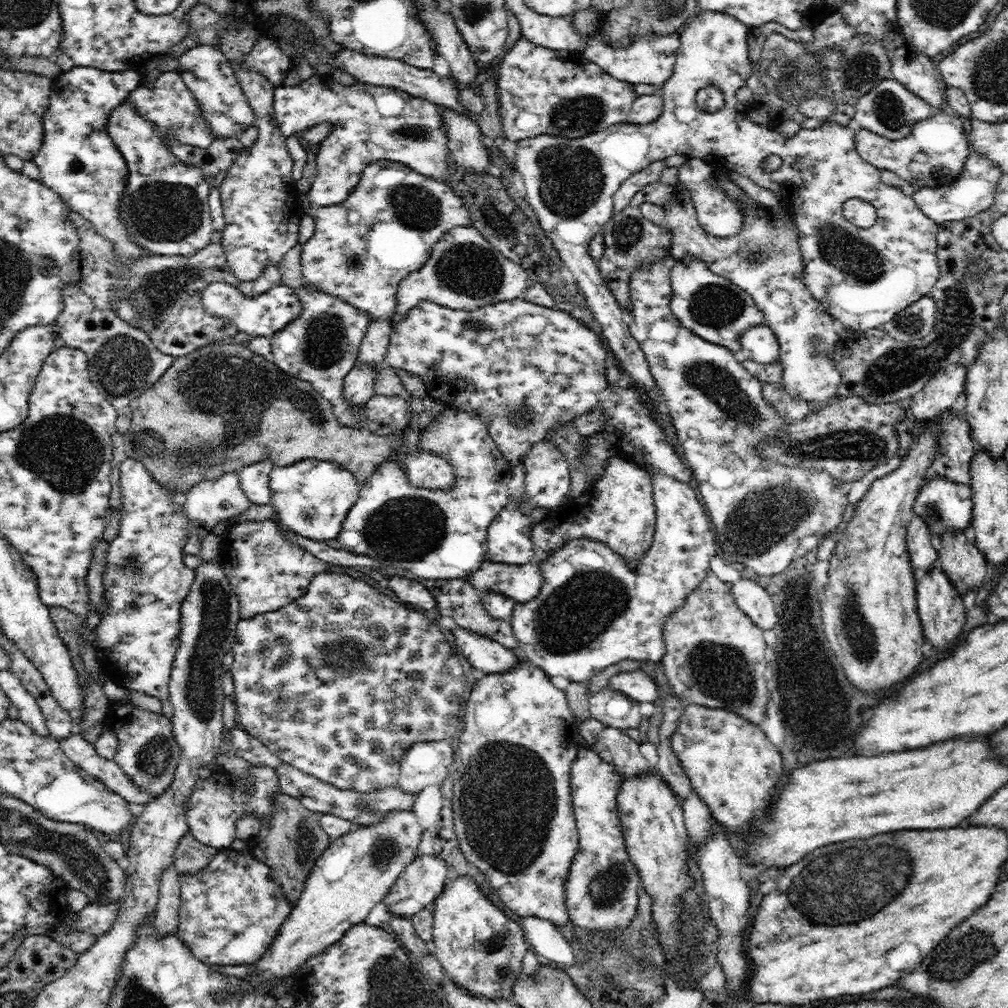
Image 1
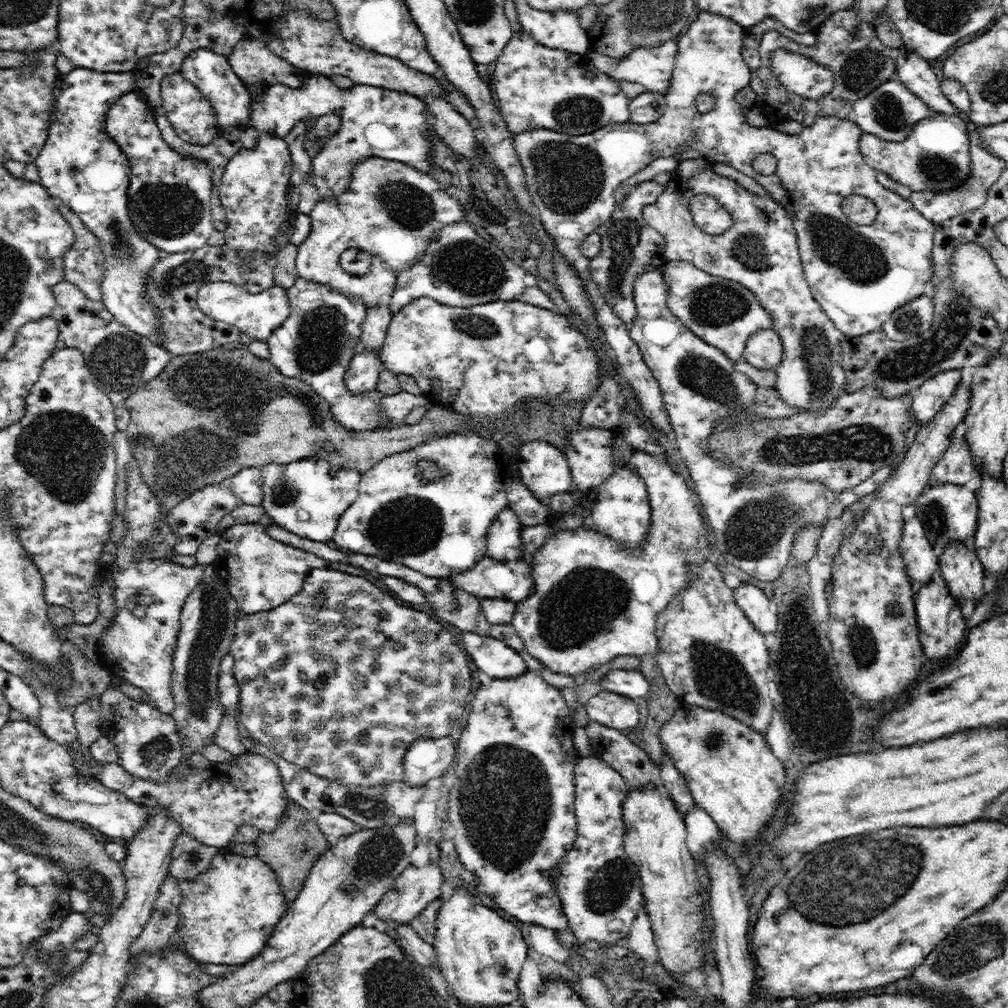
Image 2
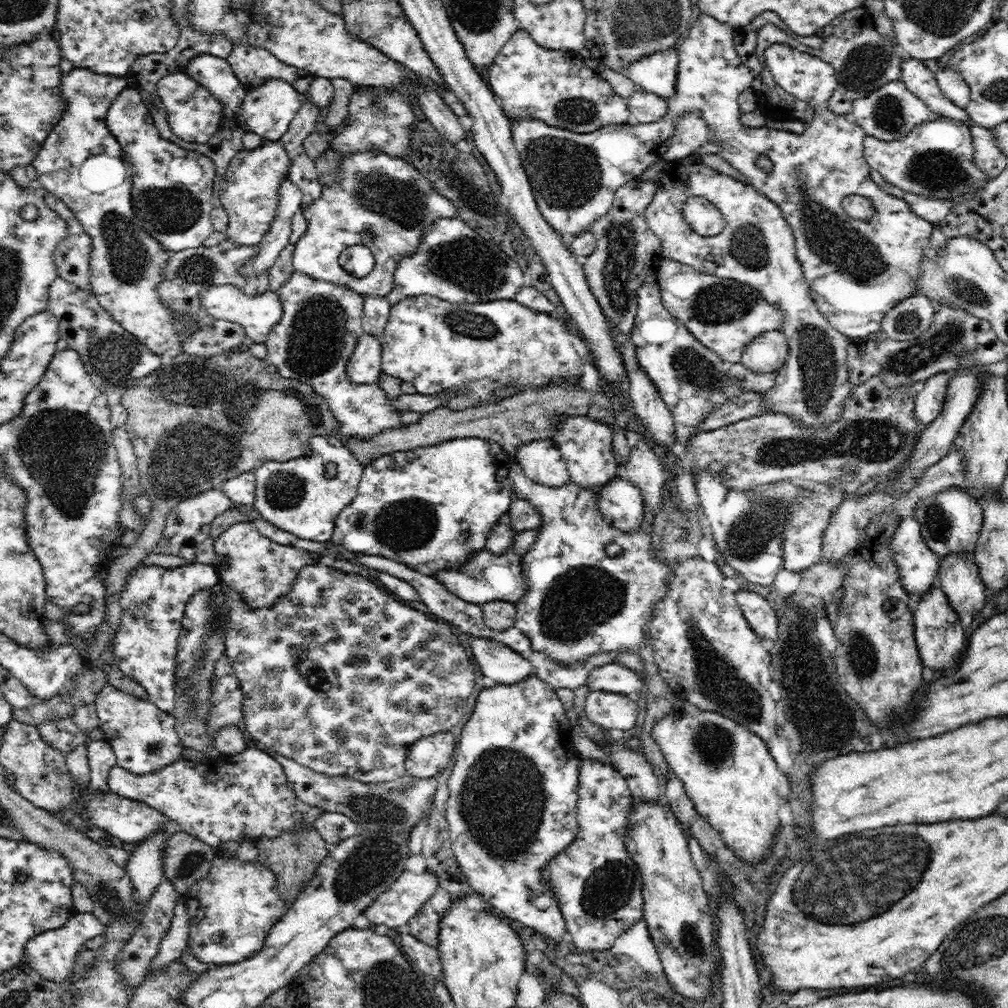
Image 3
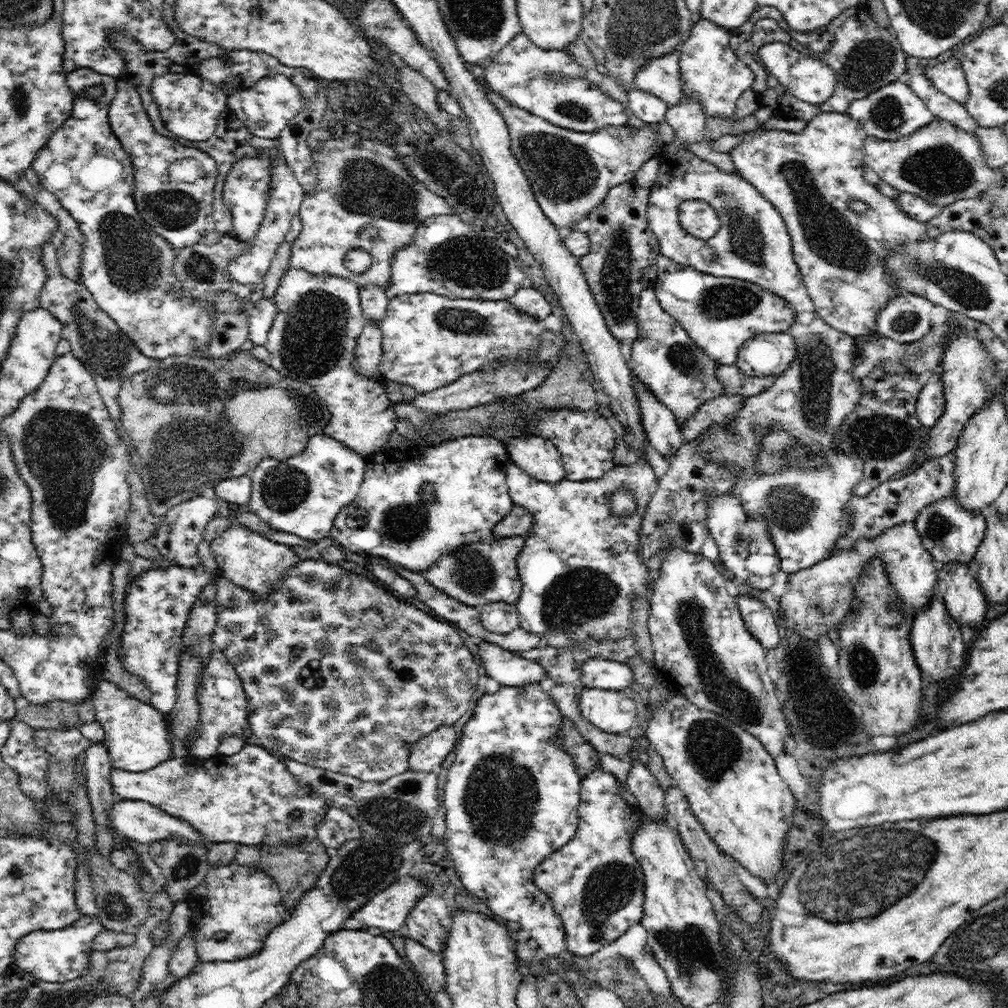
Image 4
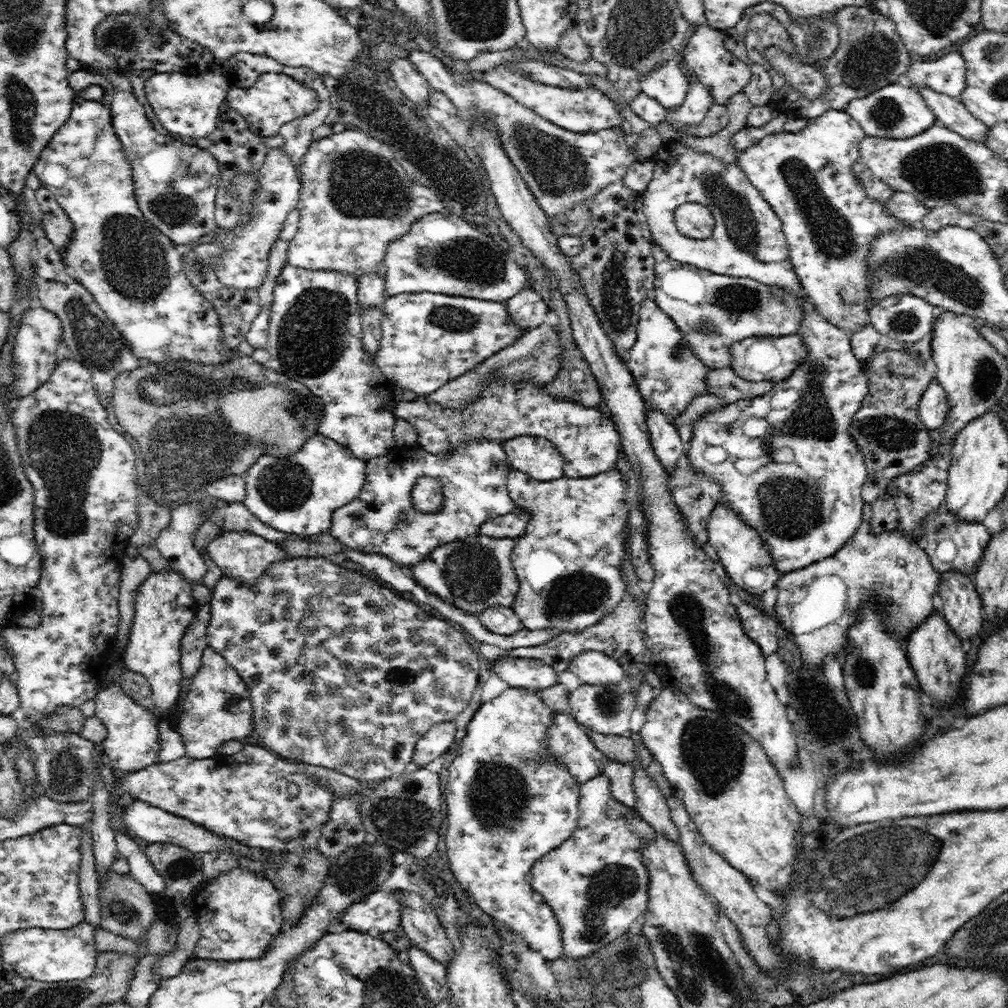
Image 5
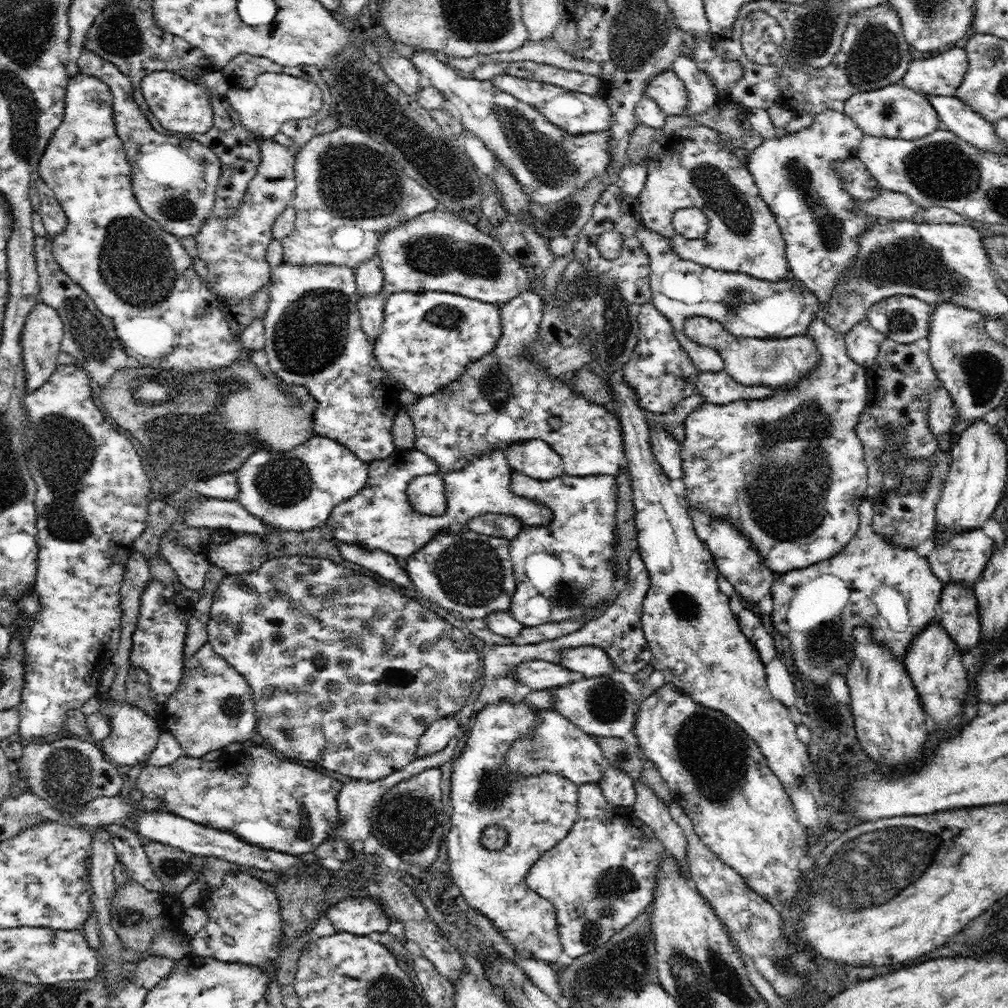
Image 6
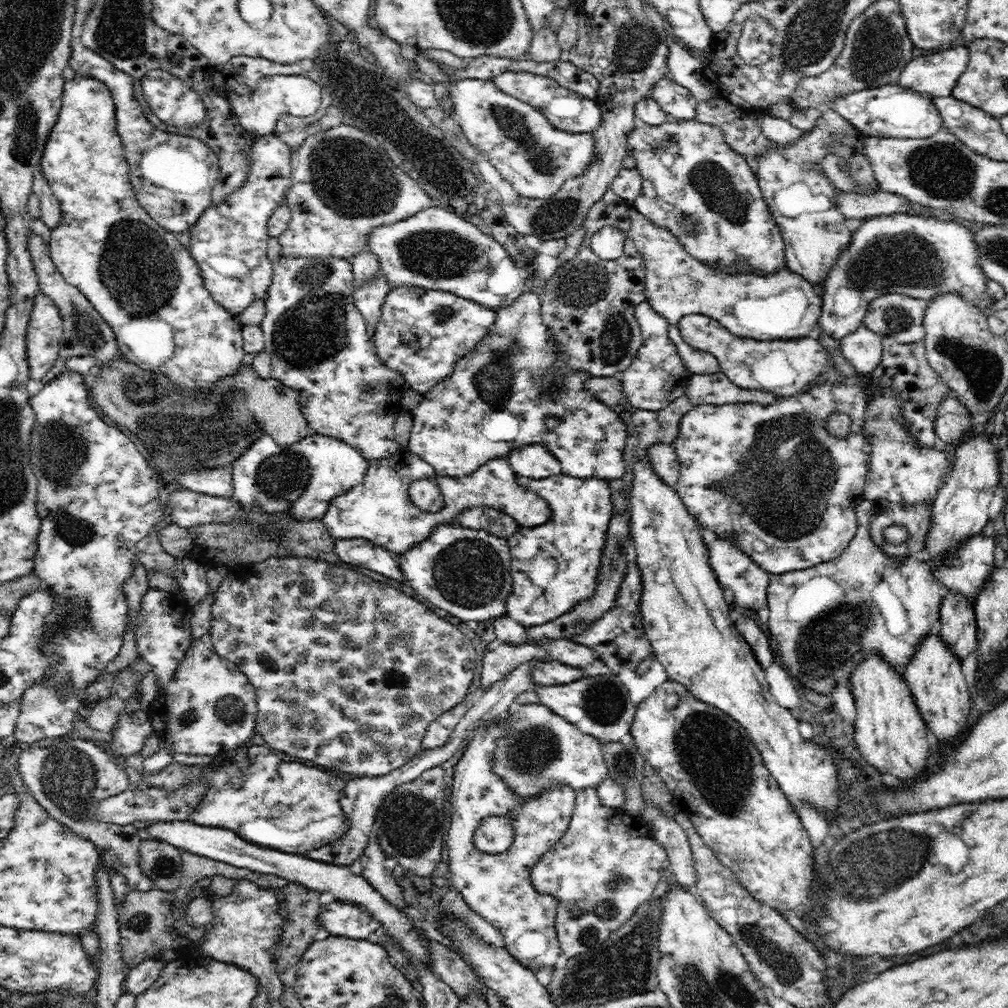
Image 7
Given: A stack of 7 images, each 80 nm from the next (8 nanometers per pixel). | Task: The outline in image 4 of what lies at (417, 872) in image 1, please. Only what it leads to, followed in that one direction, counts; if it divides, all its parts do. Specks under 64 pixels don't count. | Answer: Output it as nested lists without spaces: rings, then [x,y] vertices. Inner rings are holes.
[[[408,875],[404,882],[395,882],[384,892],[378,892],[362,908],[352,912],[352,917],[361,920],[367,929],[375,926],[383,931],[398,931],[406,924],[406,916],[428,893],[416,877]]]

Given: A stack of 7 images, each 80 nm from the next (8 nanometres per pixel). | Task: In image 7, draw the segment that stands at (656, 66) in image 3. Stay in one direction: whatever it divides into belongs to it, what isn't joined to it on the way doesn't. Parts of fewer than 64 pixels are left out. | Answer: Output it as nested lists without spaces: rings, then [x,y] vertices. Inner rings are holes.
[[[667,76],[654,84],[651,97],[678,121],[699,117],[699,105],[692,93]]]

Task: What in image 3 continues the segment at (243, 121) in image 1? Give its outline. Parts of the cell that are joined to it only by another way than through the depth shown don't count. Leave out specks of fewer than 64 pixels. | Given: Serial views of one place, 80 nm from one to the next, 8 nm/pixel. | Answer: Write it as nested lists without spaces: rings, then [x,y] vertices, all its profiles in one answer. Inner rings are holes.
[[[201,54],[190,62],[186,74],[207,88],[223,106],[223,118],[240,119],[247,90],[224,58]]]

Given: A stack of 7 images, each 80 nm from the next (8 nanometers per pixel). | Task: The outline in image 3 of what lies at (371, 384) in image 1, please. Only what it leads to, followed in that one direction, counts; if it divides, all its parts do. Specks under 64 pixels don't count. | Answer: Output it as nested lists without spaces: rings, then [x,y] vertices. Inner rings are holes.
[[[363,334],[347,364],[347,375],[354,384],[377,384],[381,367],[380,339]]]

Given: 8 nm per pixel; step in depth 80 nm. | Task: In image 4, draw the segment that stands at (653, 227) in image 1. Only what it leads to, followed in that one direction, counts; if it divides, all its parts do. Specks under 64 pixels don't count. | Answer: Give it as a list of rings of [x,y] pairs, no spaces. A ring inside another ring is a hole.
[[[632,181],[610,188],[604,204],[588,214],[591,227],[586,235],[590,237],[590,250],[578,260],[590,292],[602,311],[607,328],[618,342],[623,340],[633,342],[638,337],[637,318],[640,296],[645,288],[655,287],[657,280],[657,258],[658,254],[661,254],[661,250],[656,235],[650,230],[647,223],[648,196],[650,196],[650,187],[642,188],[633,184]]]

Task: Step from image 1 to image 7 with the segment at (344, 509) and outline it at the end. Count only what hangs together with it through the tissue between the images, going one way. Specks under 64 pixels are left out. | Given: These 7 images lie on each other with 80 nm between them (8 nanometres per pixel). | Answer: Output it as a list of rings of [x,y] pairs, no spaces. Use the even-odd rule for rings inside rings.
[[[310,432],[290,446],[280,446],[271,436],[261,435],[230,469],[234,496],[244,507],[289,514],[295,520],[321,520],[333,498],[362,482],[368,466],[369,460],[346,441]]]

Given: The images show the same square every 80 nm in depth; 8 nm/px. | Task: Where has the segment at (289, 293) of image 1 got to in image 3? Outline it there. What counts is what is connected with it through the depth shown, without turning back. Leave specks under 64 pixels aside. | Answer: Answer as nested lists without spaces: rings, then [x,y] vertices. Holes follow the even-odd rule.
[[[222,284],[204,288],[200,292],[200,304],[208,314],[216,320],[236,322],[244,328],[246,336],[254,343],[266,343],[270,330],[282,318],[283,309],[278,292],[268,290],[262,296],[247,296],[242,290],[232,284]]]

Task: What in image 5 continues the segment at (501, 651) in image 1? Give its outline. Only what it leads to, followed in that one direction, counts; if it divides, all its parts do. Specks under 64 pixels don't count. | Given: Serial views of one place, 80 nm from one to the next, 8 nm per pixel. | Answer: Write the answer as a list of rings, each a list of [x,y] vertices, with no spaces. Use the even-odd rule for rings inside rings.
[[[506,657],[490,666],[510,687],[539,691],[559,682],[560,674],[542,659]]]

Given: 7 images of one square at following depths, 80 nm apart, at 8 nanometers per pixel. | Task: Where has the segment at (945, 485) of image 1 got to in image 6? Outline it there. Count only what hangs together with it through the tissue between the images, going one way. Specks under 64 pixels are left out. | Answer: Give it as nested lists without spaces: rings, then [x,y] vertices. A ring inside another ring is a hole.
[[[981,528],[955,533],[935,530],[932,537],[934,538],[934,549],[927,559],[929,560],[934,576],[938,577],[943,584],[956,581],[972,589],[974,584],[976,584],[977,580],[981,577],[982,572],[984,572],[986,564],[989,563],[990,557],[993,553],[992,549],[994,548],[994,540],[988,537]],[[943,544],[949,544],[952,546],[952,549],[955,550],[953,559],[947,563],[938,561],[938,557],[936,555],[936,552]]]

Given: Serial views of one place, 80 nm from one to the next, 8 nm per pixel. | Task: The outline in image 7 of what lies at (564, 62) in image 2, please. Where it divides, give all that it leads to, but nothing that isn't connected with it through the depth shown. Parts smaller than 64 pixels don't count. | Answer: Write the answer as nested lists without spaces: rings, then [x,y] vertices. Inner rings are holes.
[[[508,71],[492,79],[493,83],[506,94],[530,104],[541,112],[552,126],[564,132],[576,134],[592,133],[602,124],[602,109],[598,102],[572,92],[565,86],[558,85],[556,80],[548,76],[540,76],[532,72]]]

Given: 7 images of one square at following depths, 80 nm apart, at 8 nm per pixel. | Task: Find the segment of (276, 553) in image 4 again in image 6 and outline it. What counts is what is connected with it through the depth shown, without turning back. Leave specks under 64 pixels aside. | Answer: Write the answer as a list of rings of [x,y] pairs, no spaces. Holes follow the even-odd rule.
[[[252,533],[236,535],[226,544],[209,544],[205,555],[212,565],[223,568],[228,575],[254,572],[268,560],[268,547],[261,536]]]

